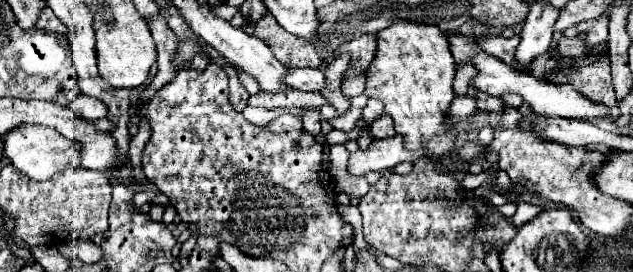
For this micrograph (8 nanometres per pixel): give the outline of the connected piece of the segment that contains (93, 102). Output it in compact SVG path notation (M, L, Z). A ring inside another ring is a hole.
M80 94L70 106L80 118L86 118L86 120L100 120L108 114L108 108L102 100L94 96L86 96L86 94Z

